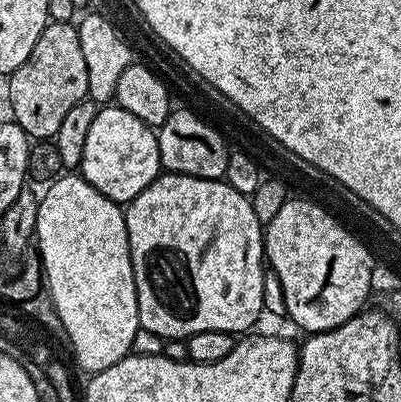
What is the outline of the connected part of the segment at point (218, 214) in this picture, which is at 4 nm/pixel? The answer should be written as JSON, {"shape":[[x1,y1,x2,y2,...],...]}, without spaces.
{"shape":[[163,171,141,195,126,202,123,218,142,329,164,339,186,339,197,331,243,335,254,326,264,308,265,229,253,211,248,194,237,191,223,179,214,181]]}

